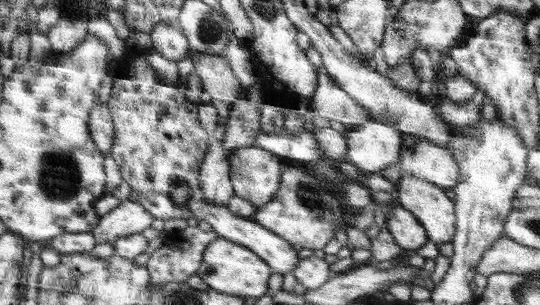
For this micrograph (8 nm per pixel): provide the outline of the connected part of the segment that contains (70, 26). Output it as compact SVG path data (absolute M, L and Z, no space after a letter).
M60 17L46 34L50 47L58 53L68 53L78 47L88 36L87 19Z

